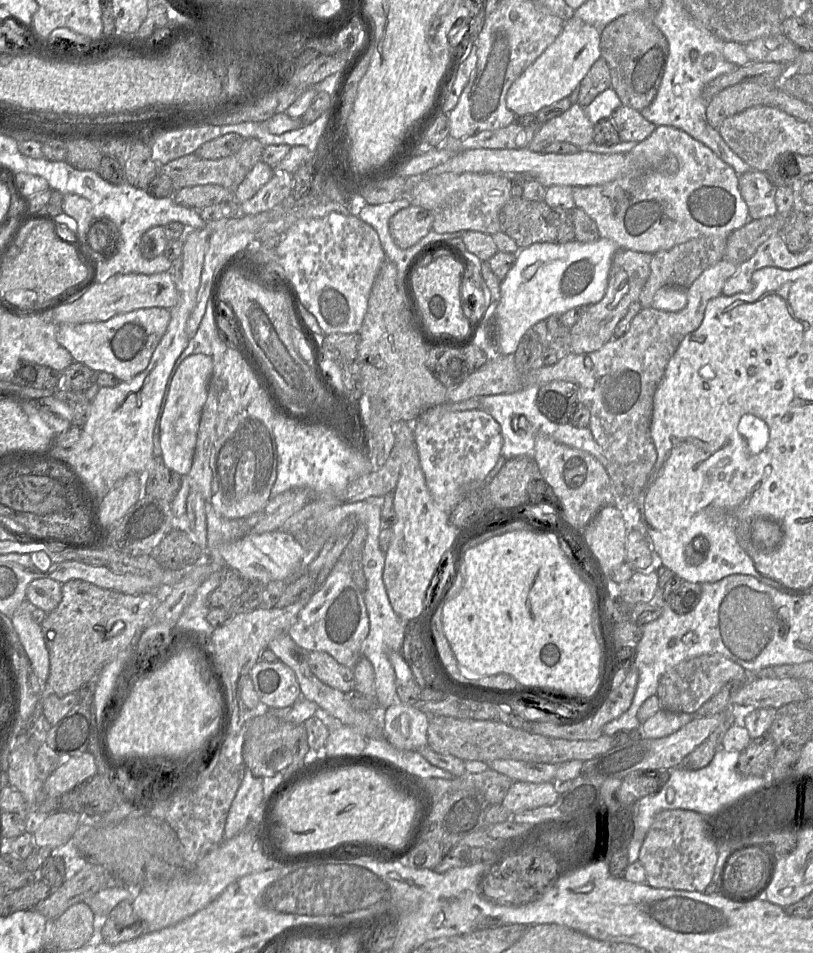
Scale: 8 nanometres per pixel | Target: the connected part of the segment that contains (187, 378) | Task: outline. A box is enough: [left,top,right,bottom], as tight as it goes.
[160,354,213,476]

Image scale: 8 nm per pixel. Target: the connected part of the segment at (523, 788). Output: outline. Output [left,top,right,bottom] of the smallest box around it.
[502,781,558,813]

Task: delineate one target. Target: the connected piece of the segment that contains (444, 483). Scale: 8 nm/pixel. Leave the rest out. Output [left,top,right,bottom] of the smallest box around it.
[413,410,502,514]

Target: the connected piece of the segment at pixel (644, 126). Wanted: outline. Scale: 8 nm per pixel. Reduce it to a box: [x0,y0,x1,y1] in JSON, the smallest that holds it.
[610,105,655,142]

